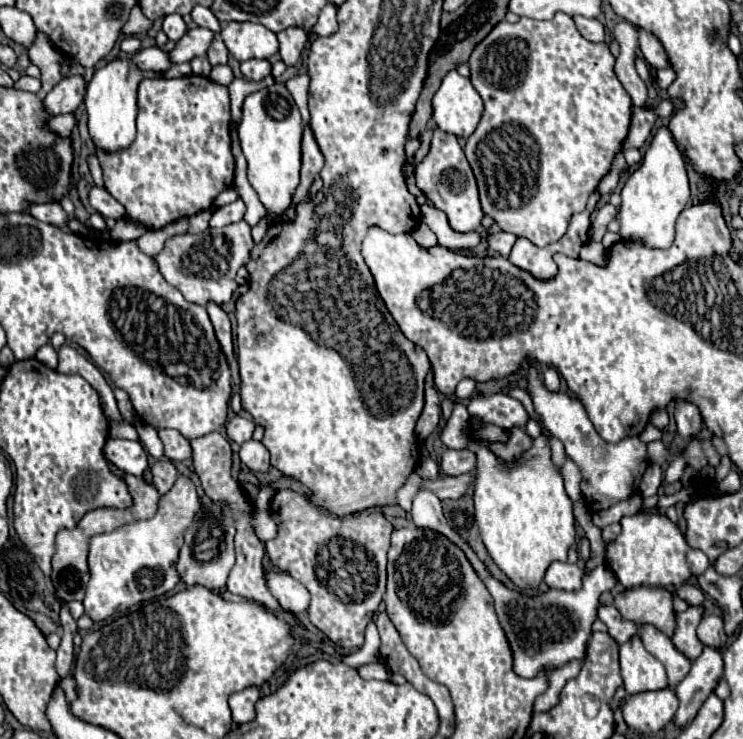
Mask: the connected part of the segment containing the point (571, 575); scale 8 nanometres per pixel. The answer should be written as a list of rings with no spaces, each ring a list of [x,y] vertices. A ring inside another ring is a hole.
[[[553,562],[547,572],[545,572],[545,584],[549,588],[559,588],[559,590],[579,590],[581,588],[581,576],[583,568],[577,564],[563,564],[563,562]]]

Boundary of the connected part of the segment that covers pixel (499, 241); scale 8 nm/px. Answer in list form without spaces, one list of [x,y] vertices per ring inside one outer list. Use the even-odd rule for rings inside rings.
[[[489,232],[487,234],[487,244],[489,244],[489,248],[491,250],[495,250],[495,252],[499,252],[501,256],[509,256],[509,250],[511,250],[511,246],[515,244],[515,234],[511,234],[511,232]]]

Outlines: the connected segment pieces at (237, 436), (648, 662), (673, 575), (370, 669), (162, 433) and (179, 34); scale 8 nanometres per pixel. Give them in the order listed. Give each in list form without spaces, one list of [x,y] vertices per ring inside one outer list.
[[[235,416],[231,422],[227,422],[227,436],[229,436],[229,440],[233,440],[237,444],[251,440],[253,430],[255,430],[255,424],[251,420],[245,420],[239,416]]]
[[[637,638],[625,642],[619,648],[619,664],[623,686],[629,696],[643,690],[661,690],[667,688],[667,674],[663,664],[653,658]]]
[[[637,512],[635,516],[625,516],[623,518],[623,532],[611,542],[607,544],[607,554],[605,560],[609,564],[609,568],[615,572],[619,584],[623,588],[635,588],[635,586],[661,586],[667,588],[671,586],[681,586],[689,576],[701,574],[709,568],[709,560],[701,550],[691,550],[683,538],[683,534],[679,532],[679,528],[667,518],[667,516],[657,516],[657,514],[645,514],[645,512]]]
[[[381,662],[361,666],[357,672],[365,680],[371,680],[371,678],[375,678],[375,680],[391,680],[391,670],[385,664],[381,664]]]
[[[159,430],[159,438],[165,446],[165,456],[173,462],[183,462],[189,460],[193,450],[187,438],[183,438],[177,430]]]
[[[169,14],[163,18],[163,32],[169,36],[169,40],[181,40],[187,32],[187,26],[179,14]]]

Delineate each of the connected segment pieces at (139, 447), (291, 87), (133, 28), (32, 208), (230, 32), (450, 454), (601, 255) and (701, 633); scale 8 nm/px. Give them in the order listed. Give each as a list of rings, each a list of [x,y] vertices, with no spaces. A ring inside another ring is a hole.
[[[111,438],[105,446],[105,456],[123,472],[141,476],[147,470],[147,452],[141,442]]]
[[[308,73],[297,75],[294,78],[287,80],[284,85],[293,96],[297,107],[302,116],[303,124],[309,124],[310,114],[308,110],[308,90],[310,78]]]
[[[135,6],[131,10],[131,18],[129,22],[123,26],[123,34],[141,34],[141,32],[147,32],[151,28],[151,20],[147,20],[143,14],[141,14],[141,8]]]
[[[31,202],[27,210],[33,218],[47,222],[47,224],[53,224],[53,226],[63,226],[69,220],[69,216],[63,212],[63,208],[57,202],[45,202],[45,204]]]
[[[229,22],[221,30],[227,50],[241,62],[247,58],[269,58],[279,50],[275,32],[255,22]]]
[[[447,448],[443,452],[443,456],[441,456],[441,464],[439,466],[441,466],[443,474],[459,476],[459,474],[471,472],[475,468],[475,454],[469,448],[463,448],[463,450]]]
[[[587,242],[581,246],[581,254],[579,254],[583,260],[589,260],[589,262],[595,262],[595,264],[603,264],[607,260],[607,250],[601,242]]]
[[[705,616],[697,628],[697,638],[709,648],[723,648],[727,644],[727,634],[723,630],[723,618]]]

